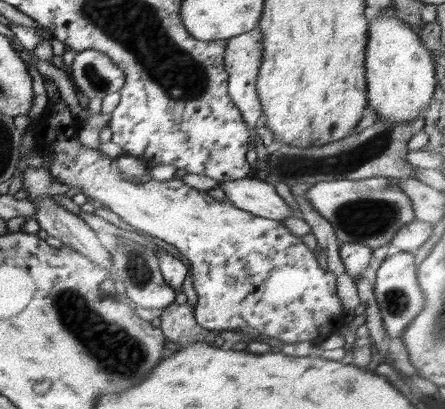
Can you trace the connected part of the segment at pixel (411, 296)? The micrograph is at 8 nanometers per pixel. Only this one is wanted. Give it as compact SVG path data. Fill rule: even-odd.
M398 252L387 256L376 272L375 300L383 319L383 327L388 336L400 339L410 326L410 322L424 310L424 294L416 279L416 258L412 252Z

